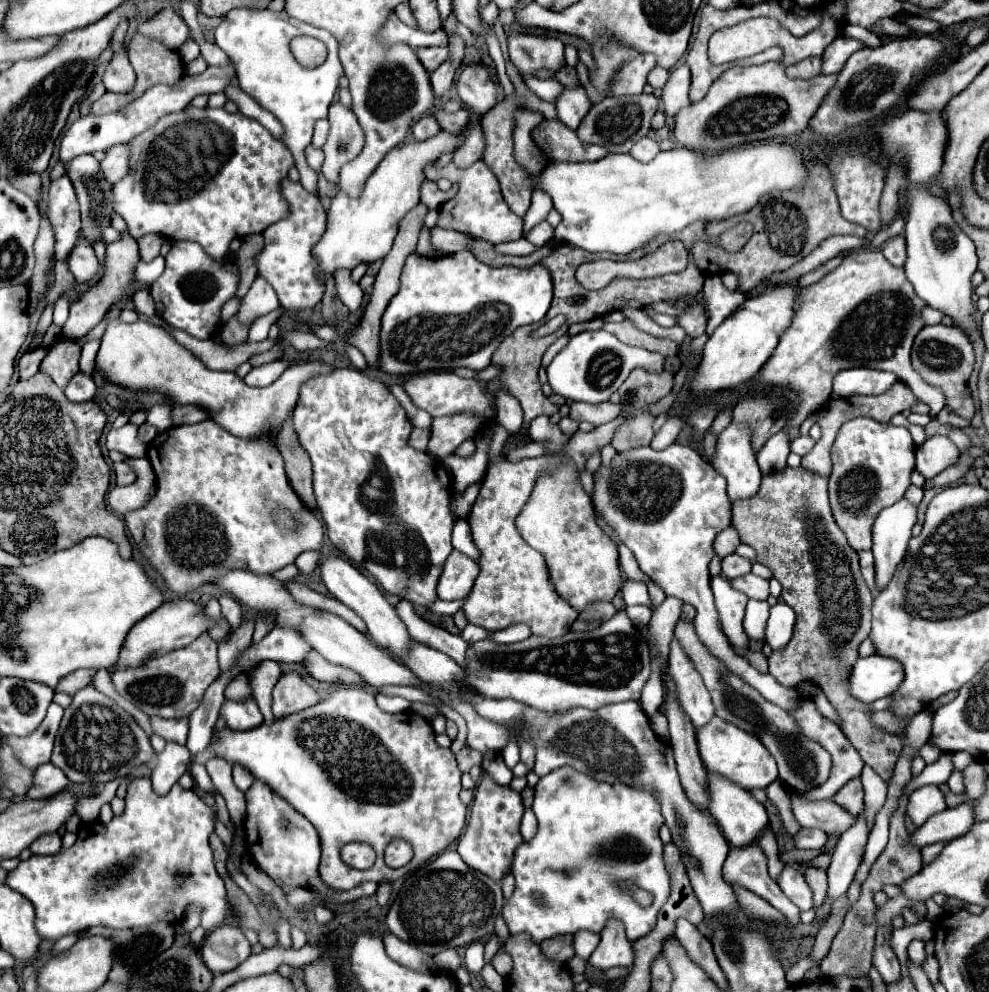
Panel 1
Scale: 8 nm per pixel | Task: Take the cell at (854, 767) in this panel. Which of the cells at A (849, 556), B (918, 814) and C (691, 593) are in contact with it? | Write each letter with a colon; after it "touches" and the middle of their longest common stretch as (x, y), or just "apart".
A: touches (851, 744)
B: apart
C: touches (798, 705)

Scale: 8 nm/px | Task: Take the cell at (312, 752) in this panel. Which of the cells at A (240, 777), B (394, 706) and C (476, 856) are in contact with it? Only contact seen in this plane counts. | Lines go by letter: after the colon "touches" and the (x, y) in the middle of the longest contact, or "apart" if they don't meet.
A: touches (245, 770)
B: touches (387, 711)
C: touches (466, 821)

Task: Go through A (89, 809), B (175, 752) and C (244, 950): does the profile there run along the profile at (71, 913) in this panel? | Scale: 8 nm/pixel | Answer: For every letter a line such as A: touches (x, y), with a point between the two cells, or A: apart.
A: touches (89, 822)
B: touches (158, 793)
C: touches (217, 927)

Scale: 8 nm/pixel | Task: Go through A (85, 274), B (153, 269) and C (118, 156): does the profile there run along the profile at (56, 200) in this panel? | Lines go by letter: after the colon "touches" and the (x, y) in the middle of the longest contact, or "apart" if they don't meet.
A: touches (72, 249)
B: apart
C: apart

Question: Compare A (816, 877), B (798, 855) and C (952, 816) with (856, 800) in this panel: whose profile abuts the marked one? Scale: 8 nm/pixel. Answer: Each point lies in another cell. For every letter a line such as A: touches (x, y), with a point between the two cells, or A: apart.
A: apart
B: apart
C: apart

